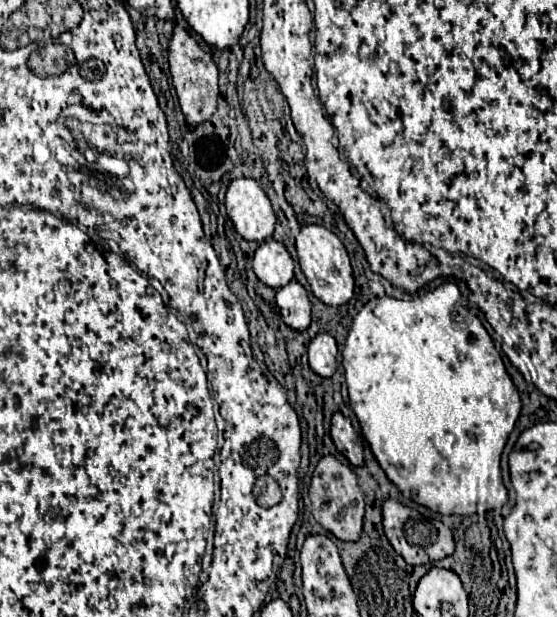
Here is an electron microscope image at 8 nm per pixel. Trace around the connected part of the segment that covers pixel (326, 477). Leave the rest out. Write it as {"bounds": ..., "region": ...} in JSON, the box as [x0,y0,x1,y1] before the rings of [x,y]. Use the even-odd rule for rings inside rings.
{"bounds":[309,455,365,541],"region":[[[333,455],[323,457],[313,471],[313,479],[309,485],[309,499],[311,499],[311,515],[323,529],[333,533],[341,541],[359,539],[359,533],[363,527],[365,503],[357,485],[357,475],[347,465],[343,465]]]}

